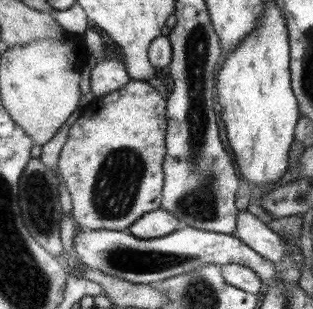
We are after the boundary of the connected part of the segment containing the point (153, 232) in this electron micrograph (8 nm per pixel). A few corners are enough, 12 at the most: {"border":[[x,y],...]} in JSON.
{"border":[[160,208],[143,214],[127,231],[140,240],[174,232],[179,220]]}

